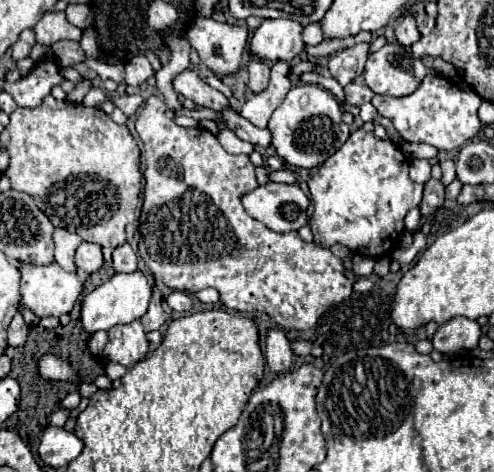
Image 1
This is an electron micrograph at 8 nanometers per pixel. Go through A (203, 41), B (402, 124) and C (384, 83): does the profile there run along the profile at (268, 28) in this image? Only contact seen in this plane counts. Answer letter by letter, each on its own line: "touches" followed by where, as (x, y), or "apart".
A: touches (248, 39)
B: apart
C: apart

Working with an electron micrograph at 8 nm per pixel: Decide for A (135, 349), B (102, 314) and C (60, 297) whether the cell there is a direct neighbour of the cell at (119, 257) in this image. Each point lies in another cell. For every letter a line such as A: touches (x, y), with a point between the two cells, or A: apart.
A: apart
B: touches (126, 272)
C: apart

